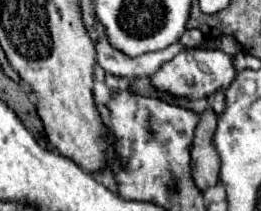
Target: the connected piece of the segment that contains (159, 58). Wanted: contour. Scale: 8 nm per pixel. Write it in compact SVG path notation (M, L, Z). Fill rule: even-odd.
M95 22L95 28L99 32L97 62L101 64L101 68L105 72L119 76L119 78L145 78L145 76L153 74L165 60L171 60L173 56L177 56L179 52L183 52L187 48L181 42L177 42L161 52L149 52L145 56L129 58L123 52L117 52L115 48L111 48L111 44L105 40L105 36L101 36L101 24Z

